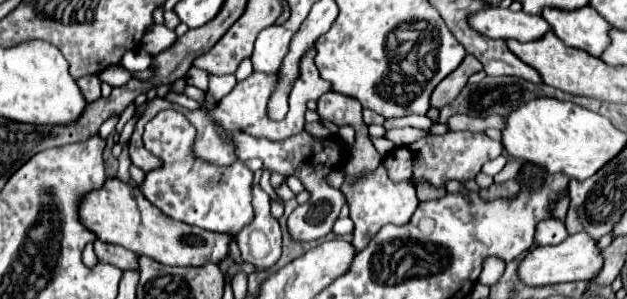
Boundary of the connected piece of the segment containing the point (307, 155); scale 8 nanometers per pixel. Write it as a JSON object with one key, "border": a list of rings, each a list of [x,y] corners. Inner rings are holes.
{"border":[[[307,130],[289,136],[285,140],[269,140],[269,138],[249,138],[249,134],[245,138],[237,138],[237,156],[241,162],[249,160],[249,158],[259,158],[263,160],[265,168],[269,168],[271,172],[279,172],[281,176],[297,176],[305,190],[309,192],[309,200],[301,206],[297,206],[291,216],[287,218],[287,226],[289,232],[293,236],[293,240],[319,240],[325,238],[335,220],[339,218],[339,212],[345,204],[345,196],[341,192],[341,188],[335,188],[327,182],[327,176],[335,170],[339,170],[345,162],[347,162],[347,150],[341,144],[341,140],[337,136],[325,136],[325,138],[315,138],[311,136]]]}

